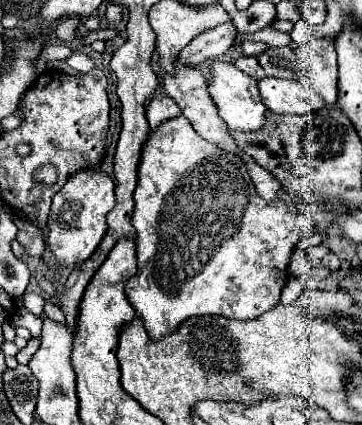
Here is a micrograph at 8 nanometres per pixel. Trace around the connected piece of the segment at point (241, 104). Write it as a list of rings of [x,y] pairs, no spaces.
[[[213,62],[209,66],[209,78],[211,78],[211,98],[219,108],[219,116],[225,120],[225,124],[231,130],[239,130],[239,132],[253,132],[259,130],[261,126],[265,126],[265,114],[267,108],[259,98],[259,90],[257,90],[257,82],[253,78],[249,78],[247,74],[243,74],[241,70],[235,68],[235,64],[227,64],[227,62]]]

